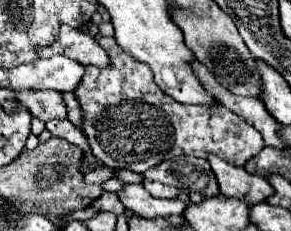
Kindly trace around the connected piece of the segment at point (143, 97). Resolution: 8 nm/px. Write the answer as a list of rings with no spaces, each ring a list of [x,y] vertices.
[[[97,35],[95,39],[111,57],[111,67],[85,67],[87,73],[75,95],[83,109],[83,133],[89,139],[91,153],[107,167],[145,173],[165,159],[179,155],[205,159],[209,153],[243,167],[265,147],[263,137],[223,105],[213,103],[209,109],[205,105],[177,103],[155,85],[151,69],[129,57],[113,37]]]

